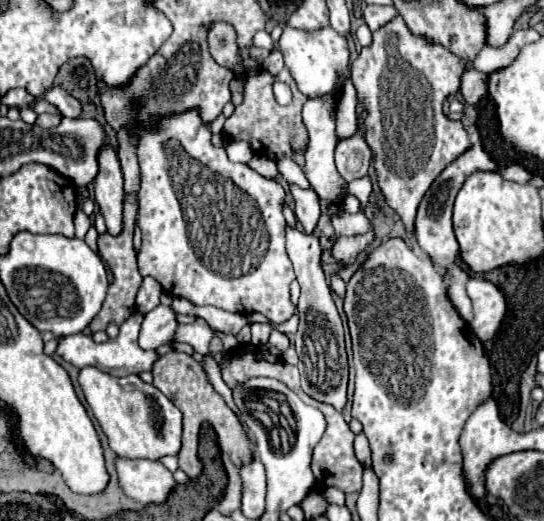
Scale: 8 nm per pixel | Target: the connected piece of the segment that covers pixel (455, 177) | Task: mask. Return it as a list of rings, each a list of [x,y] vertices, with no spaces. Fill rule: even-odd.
[[[471,144],[467,148],[467,152],[463,152],[461,156],[457,156],[437,178],[435,182],[431,184],[431,188],[425,192],[421,204],[419,204],[419,210],[417,210],[417,220],[415,220],[415,238],[417,238],[417,244],[419,248],[439,266],[445,270],[445,274],[449,276],[449,286],[447,286],[447,294],[453,302],[453,306],[457,308],[459,316],[465,320],[465,322],[471,322],[473,320],[473,312],[471,312],[471,300],[469,296],[465,294],[465,282],[469,280],[469,274],[461,268],[455,266],[455,258],[459,256],[459,244],[455,240],[455,234],[453,234],[453,226],[451,226],[451,210],[453,210],[453,202],[455,202],[455,196],[459,192],[459,188],[463,186],[463,180],[467,180],[467,176],[471,176],[475,170],[497,170],[497,164],[495,160],[483,150],[481,144]]]

